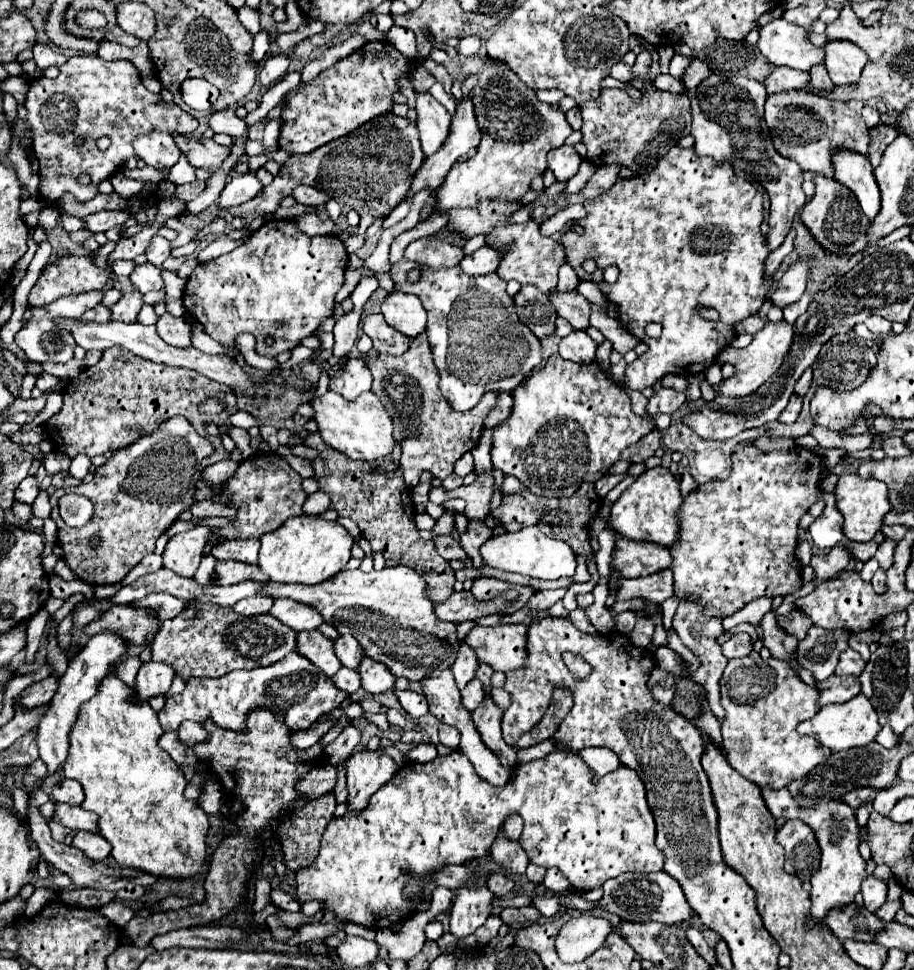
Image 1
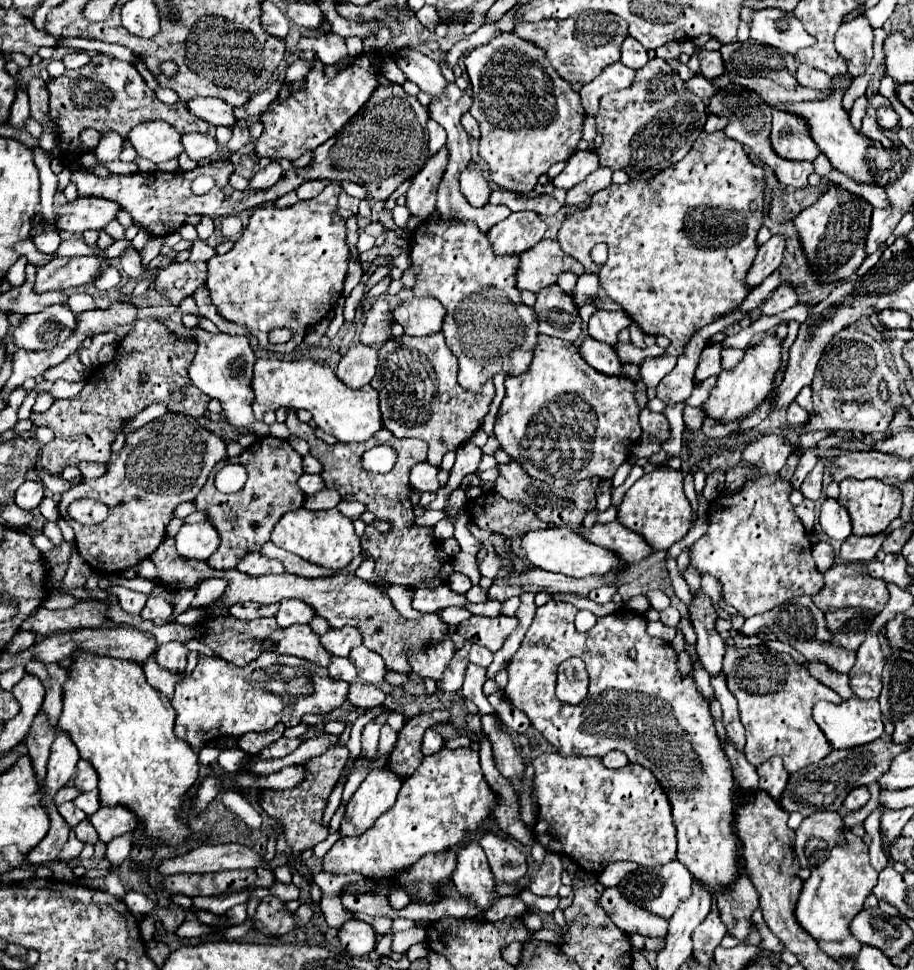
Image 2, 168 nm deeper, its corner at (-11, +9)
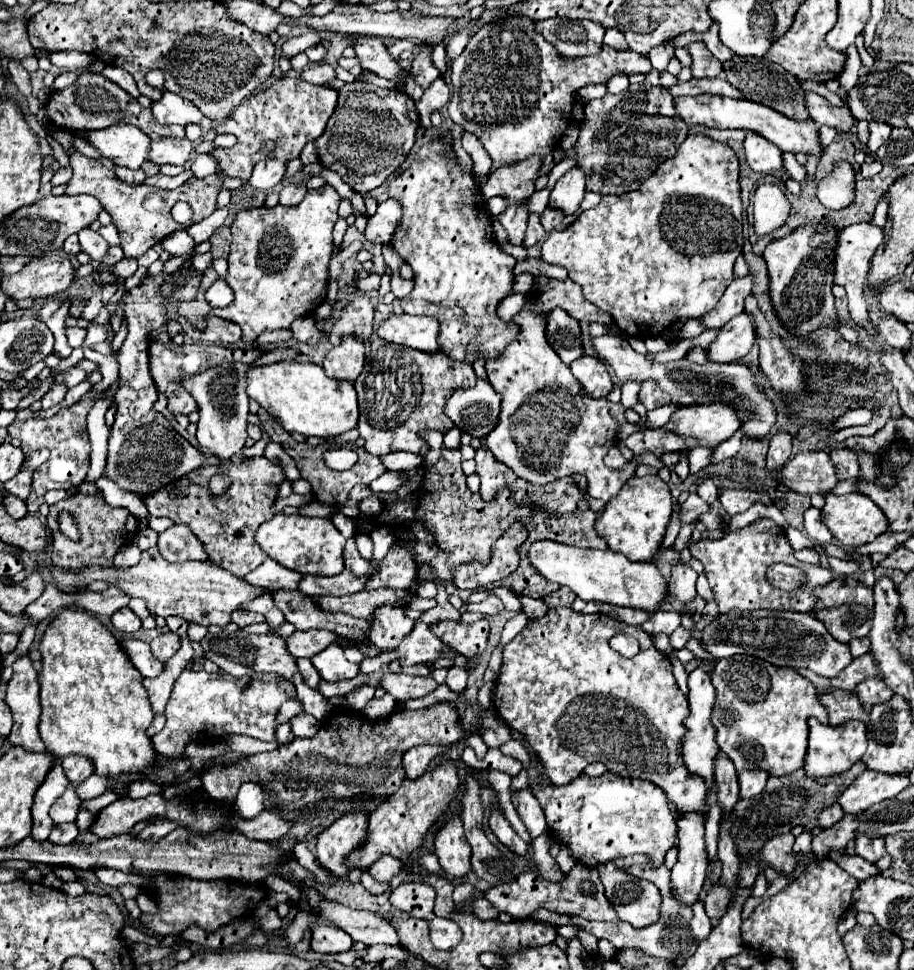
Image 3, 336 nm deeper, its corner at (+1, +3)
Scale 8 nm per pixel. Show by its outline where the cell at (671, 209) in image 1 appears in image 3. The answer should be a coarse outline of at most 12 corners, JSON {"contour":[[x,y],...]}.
{"contour":[[688,134],[540,258],[622,332],[708,314],[742,252],[738,156]]}

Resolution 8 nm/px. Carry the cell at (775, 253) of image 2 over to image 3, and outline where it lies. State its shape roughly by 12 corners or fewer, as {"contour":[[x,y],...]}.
{"contour":[[744,276],[726,288],[718,306],[700,322],[718,330],[730,318],[742,314],[752,278]]}

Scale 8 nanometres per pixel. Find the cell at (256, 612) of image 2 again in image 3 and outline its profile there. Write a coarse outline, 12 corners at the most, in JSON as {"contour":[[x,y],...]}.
{"contour":[[234,610],[232,622],[240,628],[264,622],[262,614]]}

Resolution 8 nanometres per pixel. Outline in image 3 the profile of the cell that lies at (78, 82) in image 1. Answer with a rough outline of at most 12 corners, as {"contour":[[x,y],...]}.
{"contour":[[80,74],[46,104],[66,130],[132,124],[152,140],[184,128],[154,122],[118,84]]}

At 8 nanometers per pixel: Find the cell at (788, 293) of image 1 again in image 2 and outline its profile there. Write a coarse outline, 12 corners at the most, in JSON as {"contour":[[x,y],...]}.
{"contour":[[780,284],[762,304],[762,314],[780,314],[798,304],[794,284]]}

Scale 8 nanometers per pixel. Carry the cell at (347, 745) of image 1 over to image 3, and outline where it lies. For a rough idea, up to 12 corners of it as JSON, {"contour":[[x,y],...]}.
{"contour":[[310,714],[290,720],[294,736],[314,736],[320,722]]}

